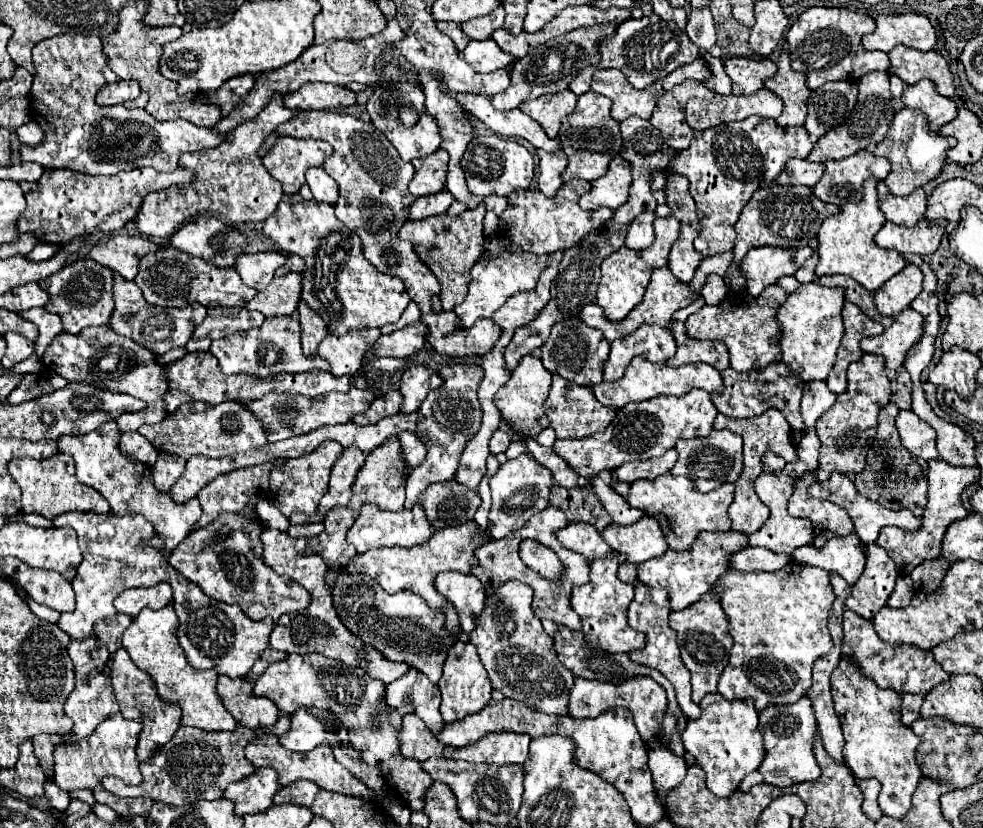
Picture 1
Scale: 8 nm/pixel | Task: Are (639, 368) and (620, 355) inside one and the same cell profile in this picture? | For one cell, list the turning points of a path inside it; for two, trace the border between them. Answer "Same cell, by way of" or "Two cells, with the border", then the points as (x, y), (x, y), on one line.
Two cells, with the border (603, 381), (615, 382), (615, 380), (620, 380), (625, 375), (628, 366)

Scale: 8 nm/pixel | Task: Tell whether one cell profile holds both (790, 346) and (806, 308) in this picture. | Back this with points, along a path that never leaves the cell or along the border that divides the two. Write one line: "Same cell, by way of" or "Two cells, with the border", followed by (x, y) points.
Same cell, by way of (798, 329)

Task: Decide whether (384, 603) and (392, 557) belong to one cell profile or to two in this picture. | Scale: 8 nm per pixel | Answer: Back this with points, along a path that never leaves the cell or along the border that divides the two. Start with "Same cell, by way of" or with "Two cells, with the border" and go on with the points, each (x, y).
Two cells, with the border (344, 571), (348, 575), (355, 575), (357, 573), (371, 576), (389, 594), (398, 594), (399, 592), (410, 590), (422, 596), (432, 607), (439, 609)

